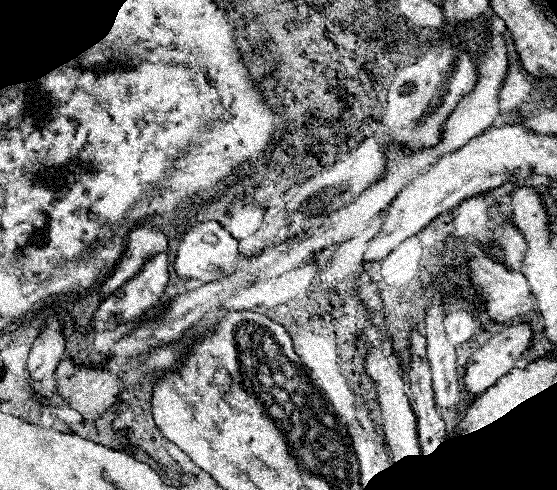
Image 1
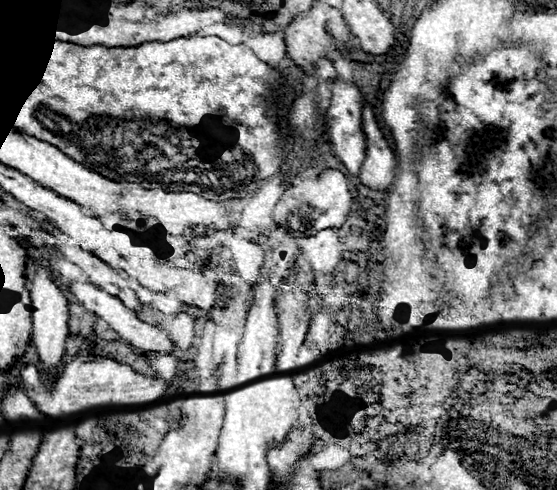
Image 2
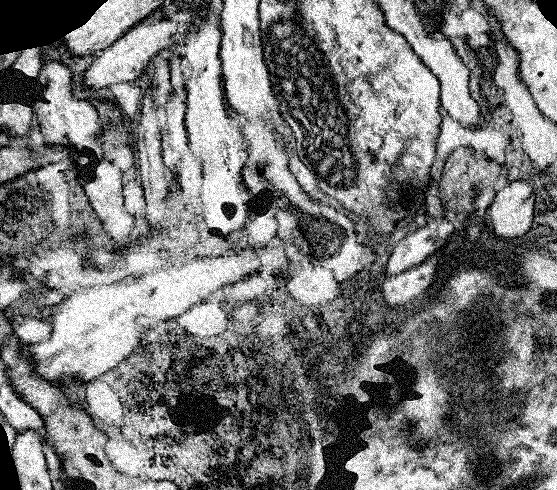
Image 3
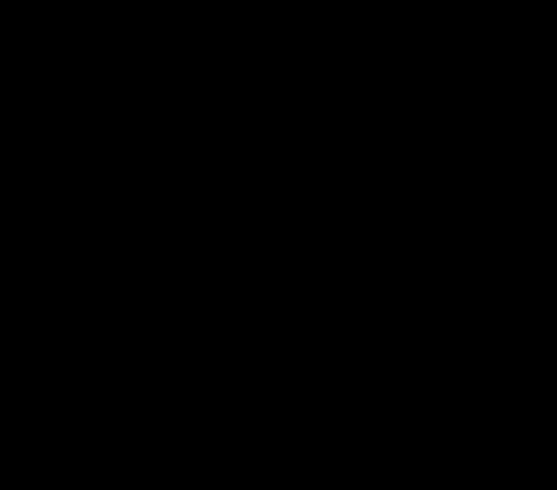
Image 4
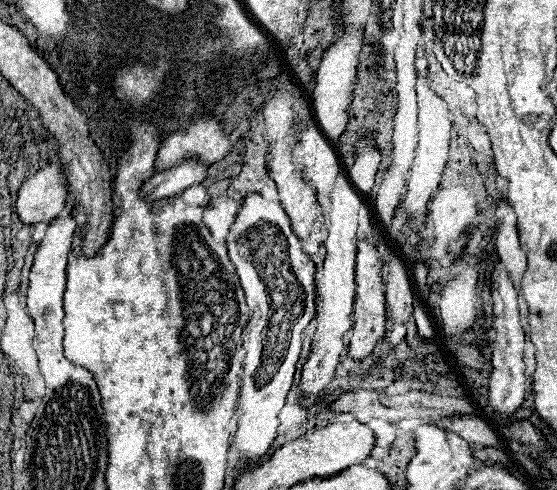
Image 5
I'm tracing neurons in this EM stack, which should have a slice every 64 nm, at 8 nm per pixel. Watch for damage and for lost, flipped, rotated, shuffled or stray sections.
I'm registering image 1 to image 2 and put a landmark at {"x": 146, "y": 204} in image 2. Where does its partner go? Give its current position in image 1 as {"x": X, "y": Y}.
{"x": 334, "y": 376}

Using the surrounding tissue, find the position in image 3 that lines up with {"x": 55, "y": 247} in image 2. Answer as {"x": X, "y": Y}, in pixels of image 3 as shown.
{"x": 171, "y": 36}

